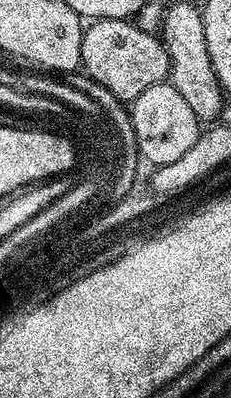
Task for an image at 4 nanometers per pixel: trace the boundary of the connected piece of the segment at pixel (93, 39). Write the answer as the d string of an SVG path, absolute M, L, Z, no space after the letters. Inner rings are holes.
M96 18L84 29L81 40L81 66L84 71L87 69L88 79L108 89L124 104L134 103L135 98L145 92L145 88L153 88L153 84L168 81L171 73L169 52L163 47L162 41L155 34L145 32L134 21L126 18Z

